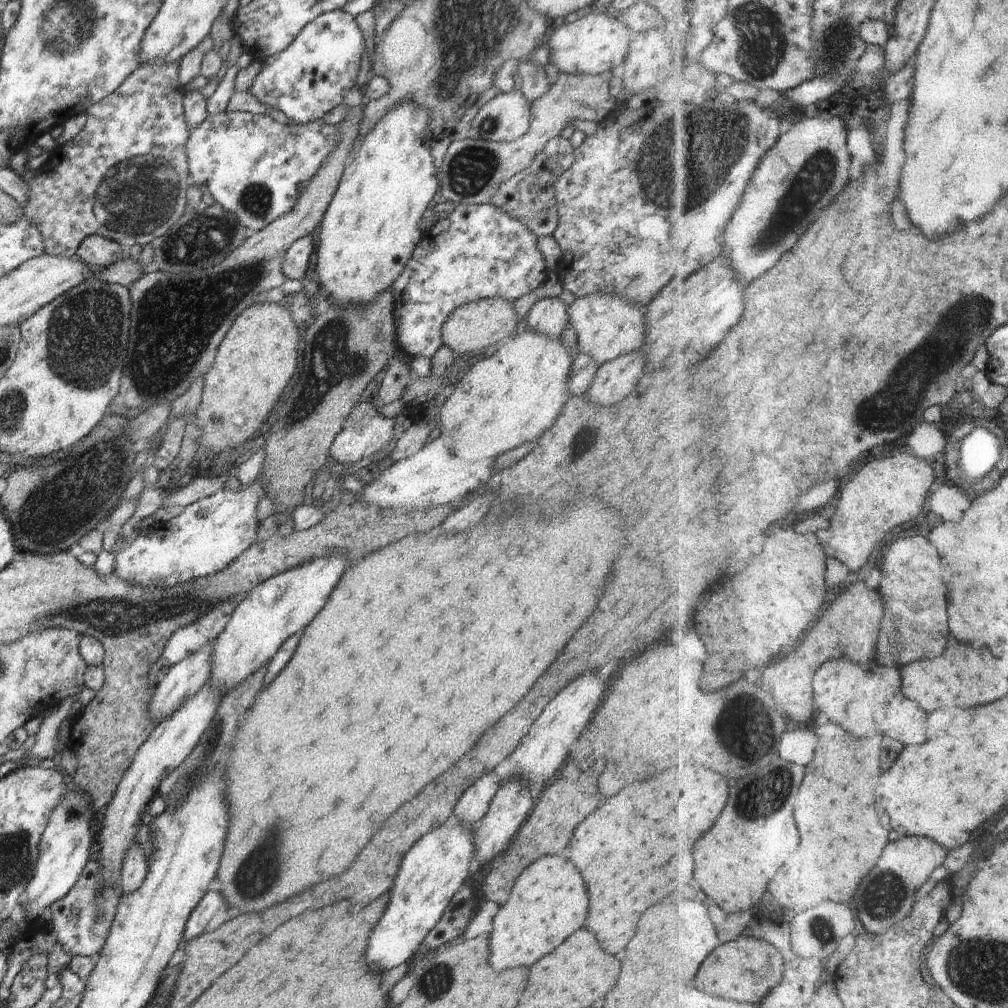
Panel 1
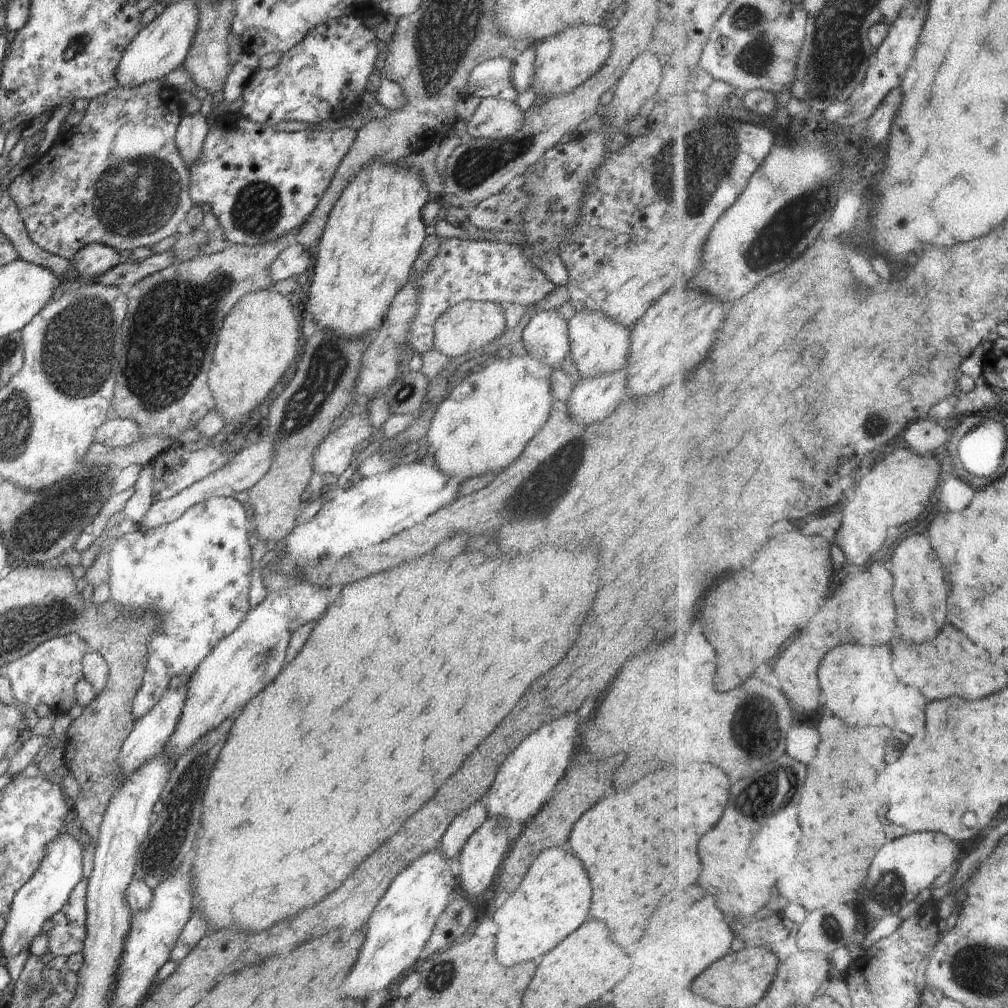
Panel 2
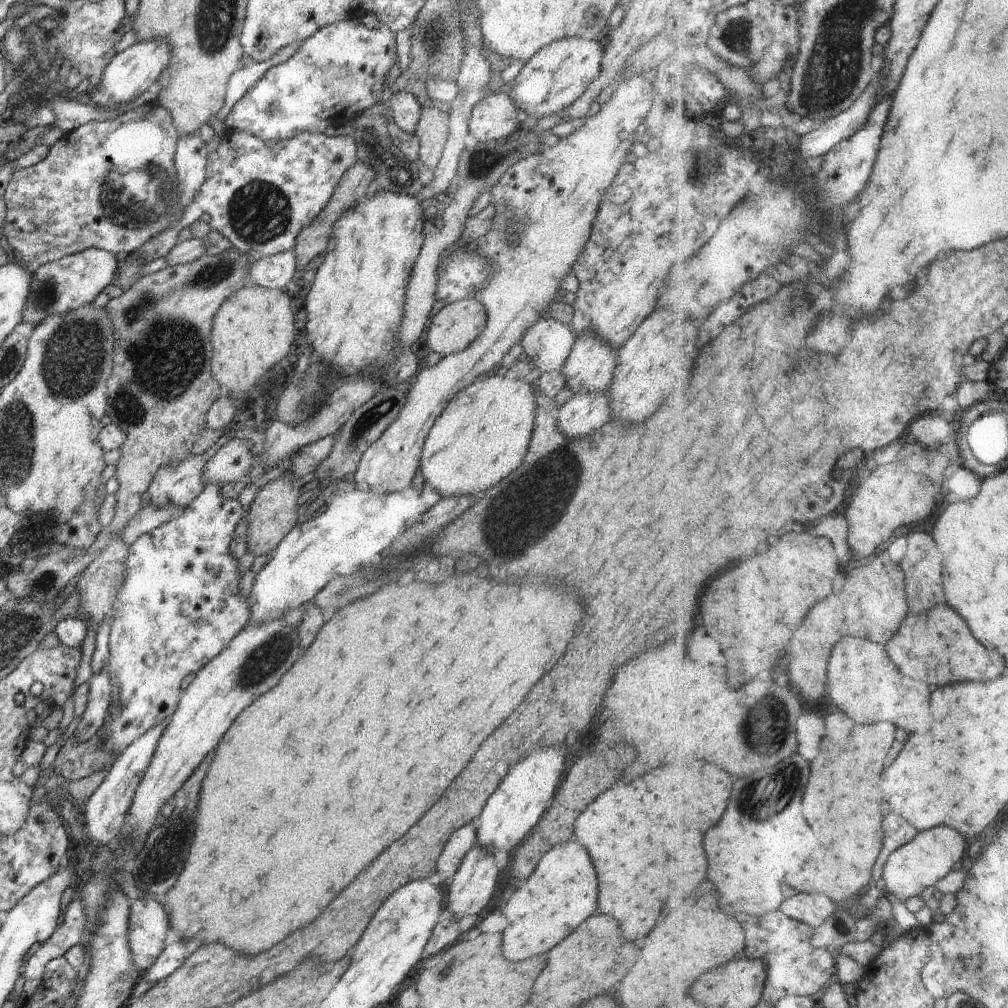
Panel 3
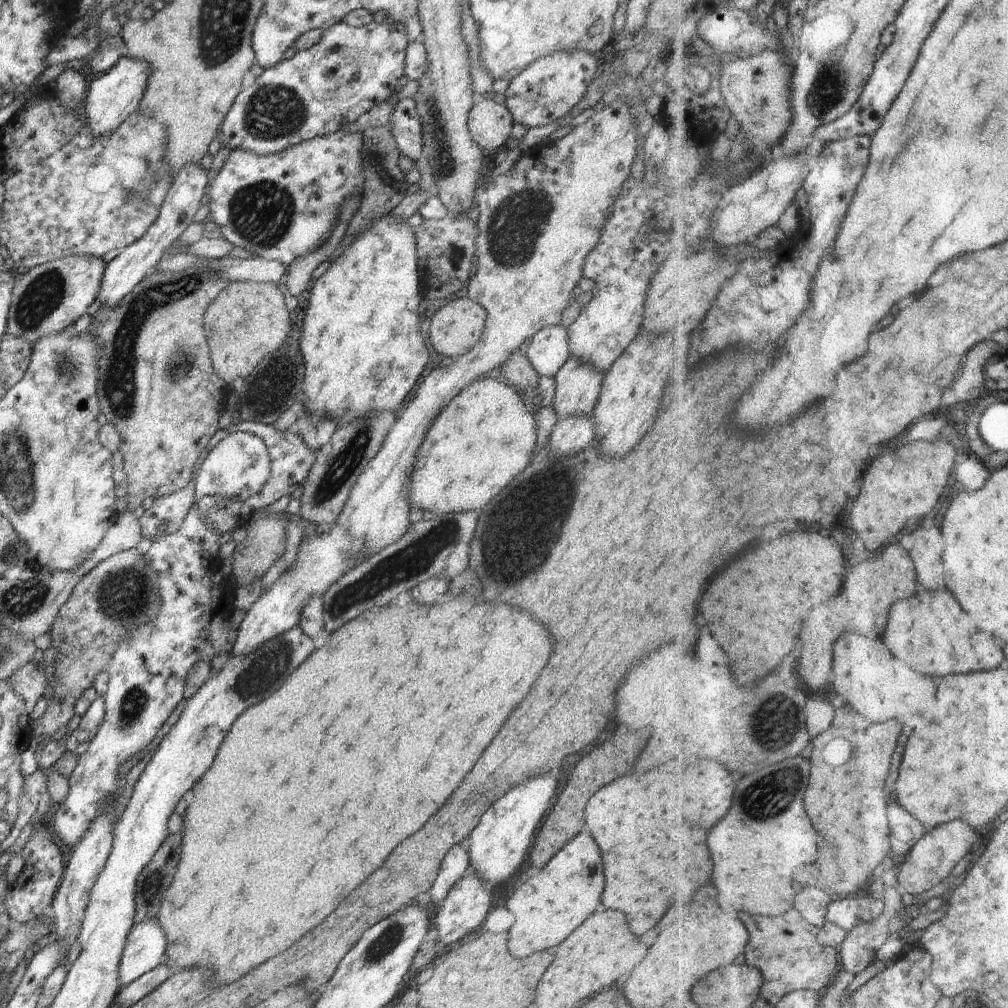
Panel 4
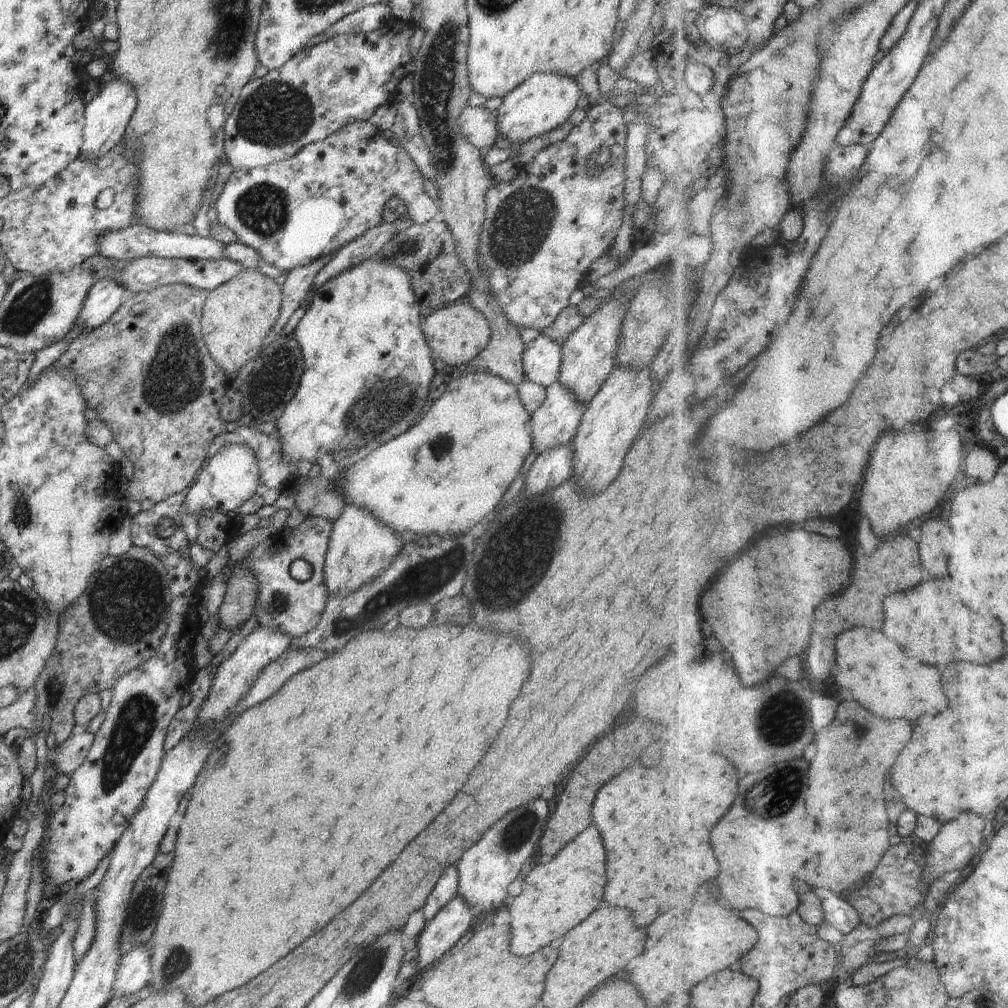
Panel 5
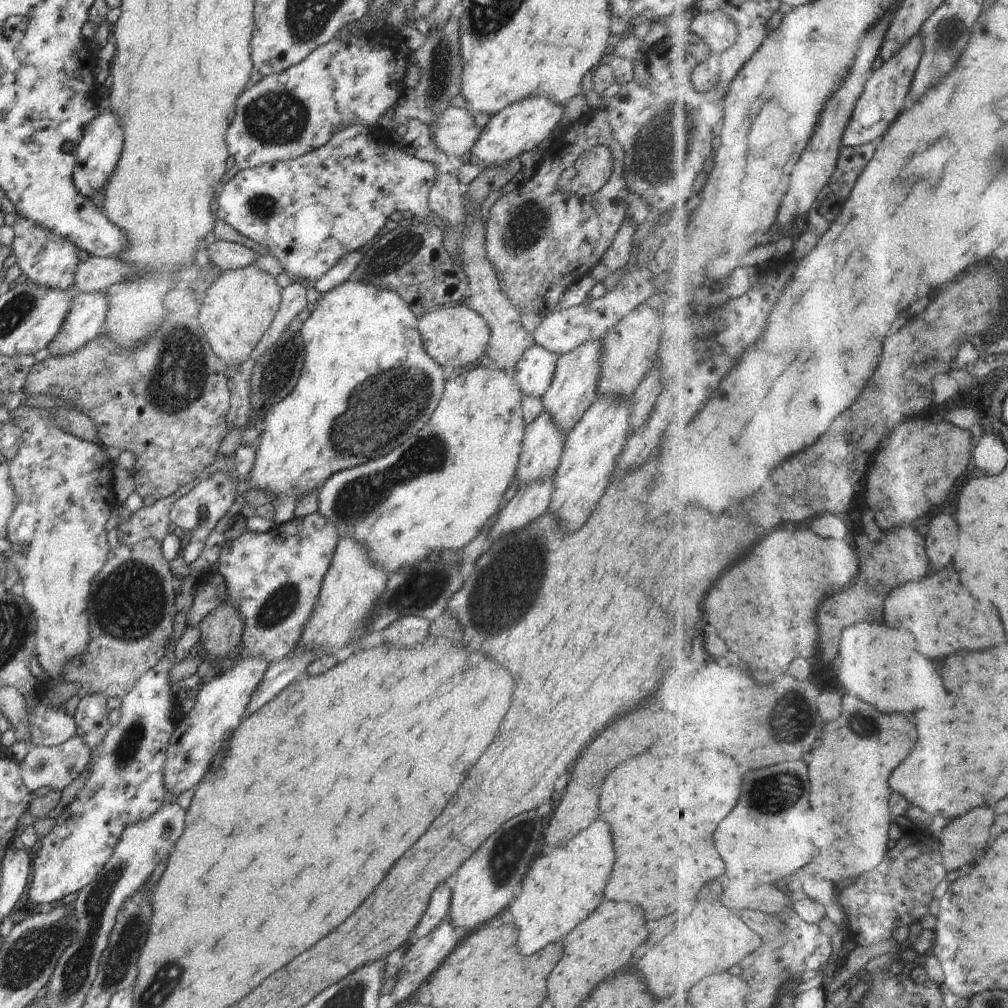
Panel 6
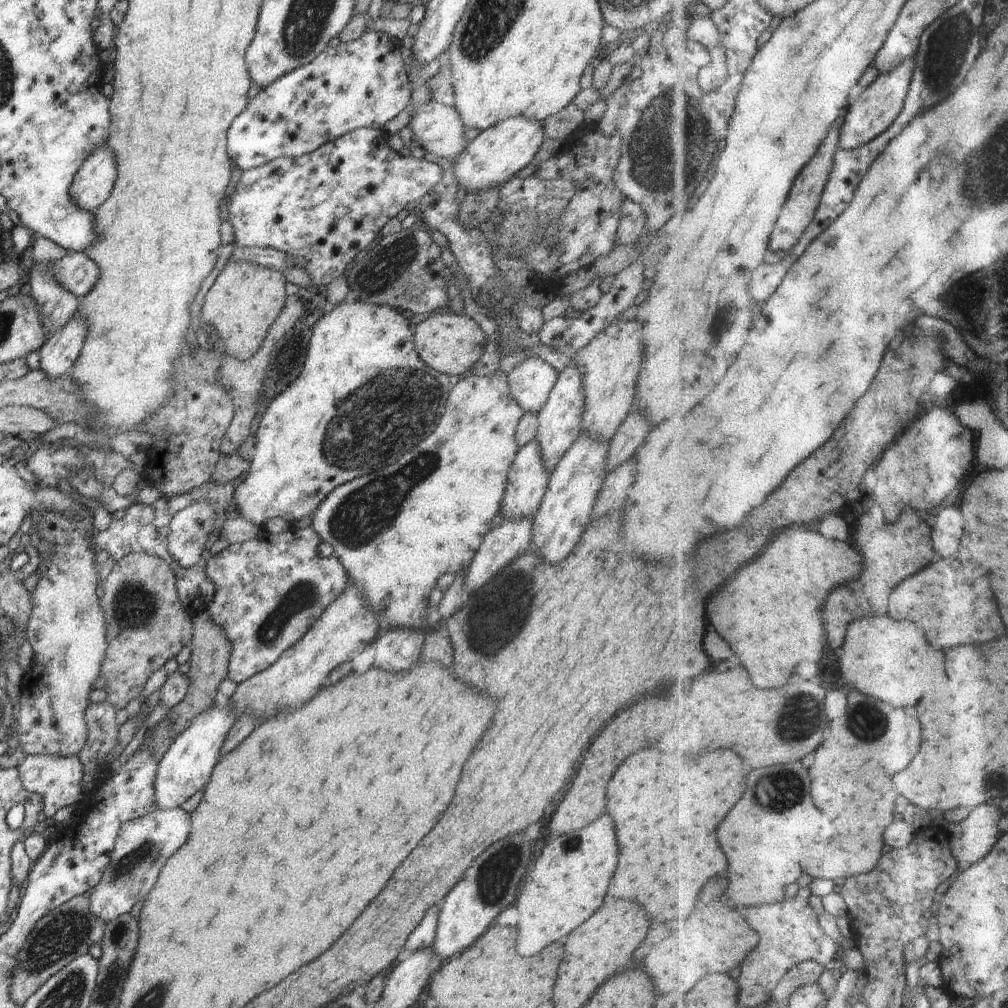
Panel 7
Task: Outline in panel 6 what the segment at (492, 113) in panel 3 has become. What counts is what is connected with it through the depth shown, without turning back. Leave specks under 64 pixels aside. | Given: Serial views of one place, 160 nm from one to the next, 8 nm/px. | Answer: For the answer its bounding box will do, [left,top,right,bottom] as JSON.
[429,107,482,161]

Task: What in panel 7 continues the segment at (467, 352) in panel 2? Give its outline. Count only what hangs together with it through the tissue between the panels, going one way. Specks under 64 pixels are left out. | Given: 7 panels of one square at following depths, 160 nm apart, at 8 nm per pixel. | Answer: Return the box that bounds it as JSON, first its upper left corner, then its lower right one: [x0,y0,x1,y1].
[413,312,488,377]

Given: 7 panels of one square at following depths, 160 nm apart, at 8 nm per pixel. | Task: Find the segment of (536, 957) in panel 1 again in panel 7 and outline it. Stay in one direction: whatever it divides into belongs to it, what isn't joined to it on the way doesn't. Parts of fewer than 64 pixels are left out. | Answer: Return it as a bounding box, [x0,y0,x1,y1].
[515,814,618,957]

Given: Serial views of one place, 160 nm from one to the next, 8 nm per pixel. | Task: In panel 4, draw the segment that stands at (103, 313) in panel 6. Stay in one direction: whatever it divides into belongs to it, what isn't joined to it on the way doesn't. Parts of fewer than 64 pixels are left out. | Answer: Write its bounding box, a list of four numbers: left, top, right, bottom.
[97,163,209,310]

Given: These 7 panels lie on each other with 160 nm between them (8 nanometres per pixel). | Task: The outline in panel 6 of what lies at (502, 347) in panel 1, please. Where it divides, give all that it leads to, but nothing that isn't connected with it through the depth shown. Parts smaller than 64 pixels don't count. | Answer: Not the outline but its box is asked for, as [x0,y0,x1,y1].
[318,366,525,572]

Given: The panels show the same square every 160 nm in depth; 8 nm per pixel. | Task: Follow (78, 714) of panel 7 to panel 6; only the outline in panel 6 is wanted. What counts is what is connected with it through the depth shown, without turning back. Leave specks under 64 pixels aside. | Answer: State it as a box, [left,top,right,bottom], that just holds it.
[6,405,120,747]

